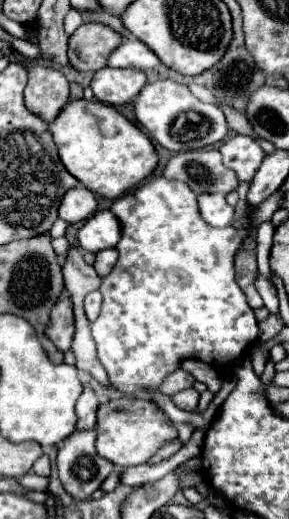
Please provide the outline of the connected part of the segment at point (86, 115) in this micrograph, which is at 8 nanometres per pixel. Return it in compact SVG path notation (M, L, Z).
M76 99L64 105L64 113L50 123L60 159L86 189L106 199L116 199L144 181L158 165L158 155L150 139L114 107L100 101Z

